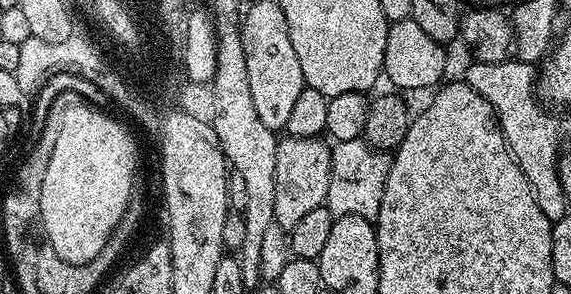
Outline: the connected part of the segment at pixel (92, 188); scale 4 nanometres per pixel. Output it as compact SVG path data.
M87 104L84 110L70 110L63 114L63 127L60 135L57 136L55 150L53 155L50 155L50 167L45 175L45 182L41 187L41 204L39 218L43 222L43 230L47 233L45 238L46 245L53 248L53 252L57 252L57 256L61 256L61 260L65 260L69 264L85 264L89 260L93 260L101 248L105 247L106 241L109 240L110 234L119 226L119 221L122 214L125 212L126 204L130 200L130 192L137 184L135 178L135 165L139 162L139 150L135 147L135 142L131 139L131 134L118 122L115 118L110 118L107 115L108 111L103 108L96 108L94 105Z

